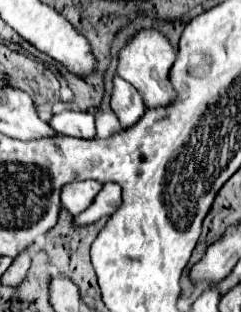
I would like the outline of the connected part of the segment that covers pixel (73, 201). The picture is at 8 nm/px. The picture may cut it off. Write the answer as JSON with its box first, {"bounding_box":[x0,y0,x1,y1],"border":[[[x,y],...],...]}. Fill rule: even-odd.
{"bounding_box":[61,181,103,215],"border":[[[79,181],[63,187],[61,191],[61,203],[65,209],[69,209],[73,215],[79,215],[79,211],[87,209],[91,205],[91,199],[103,189],[103,183],[95,181]]]}

